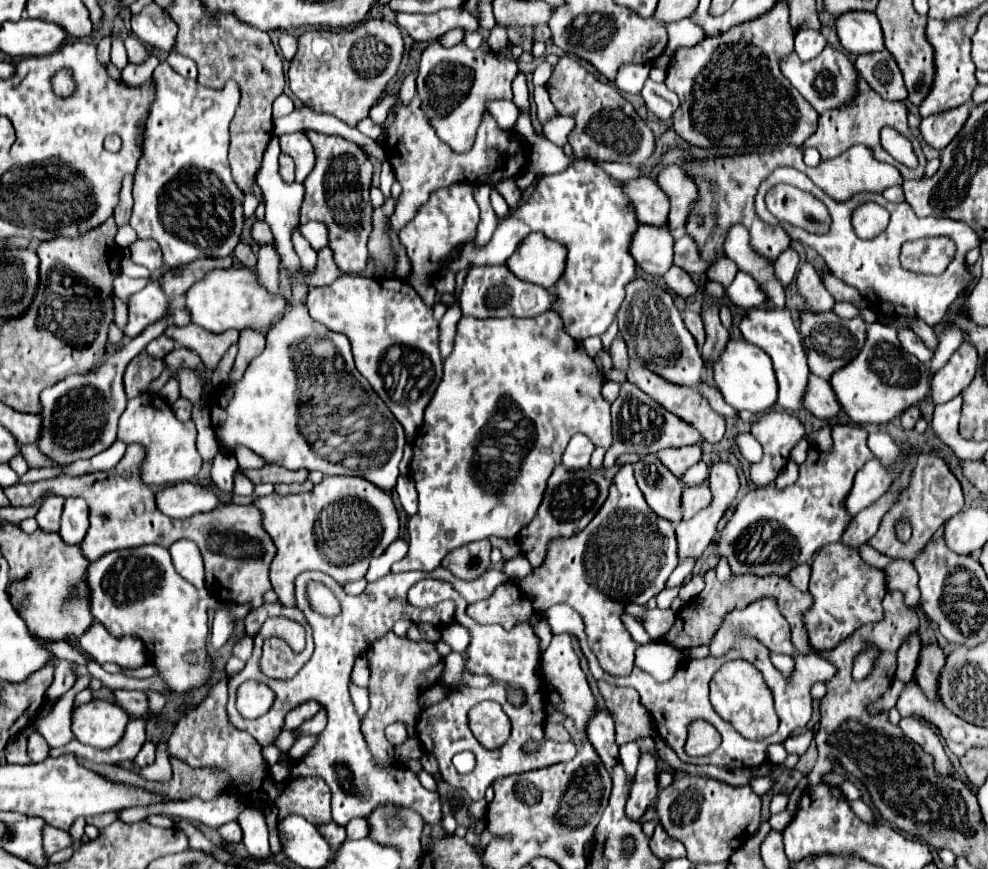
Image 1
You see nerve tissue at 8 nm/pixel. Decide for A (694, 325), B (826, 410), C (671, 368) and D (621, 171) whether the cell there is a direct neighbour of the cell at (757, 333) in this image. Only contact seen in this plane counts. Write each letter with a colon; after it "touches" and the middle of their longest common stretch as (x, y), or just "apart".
A: apart
B: touches (804, 391)
C: apart
D: apart

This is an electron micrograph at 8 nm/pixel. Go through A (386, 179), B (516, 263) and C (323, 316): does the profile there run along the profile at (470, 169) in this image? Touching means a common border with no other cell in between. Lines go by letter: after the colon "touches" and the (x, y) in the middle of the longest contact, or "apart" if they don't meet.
A: touches (392, 168)
B: apart
C: touches (398, 277)

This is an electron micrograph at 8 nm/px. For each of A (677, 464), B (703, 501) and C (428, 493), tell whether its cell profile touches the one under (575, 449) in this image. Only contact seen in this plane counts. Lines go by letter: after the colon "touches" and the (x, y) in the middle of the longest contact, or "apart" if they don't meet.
A: apart
B: apart
C: touches (570, 439)

